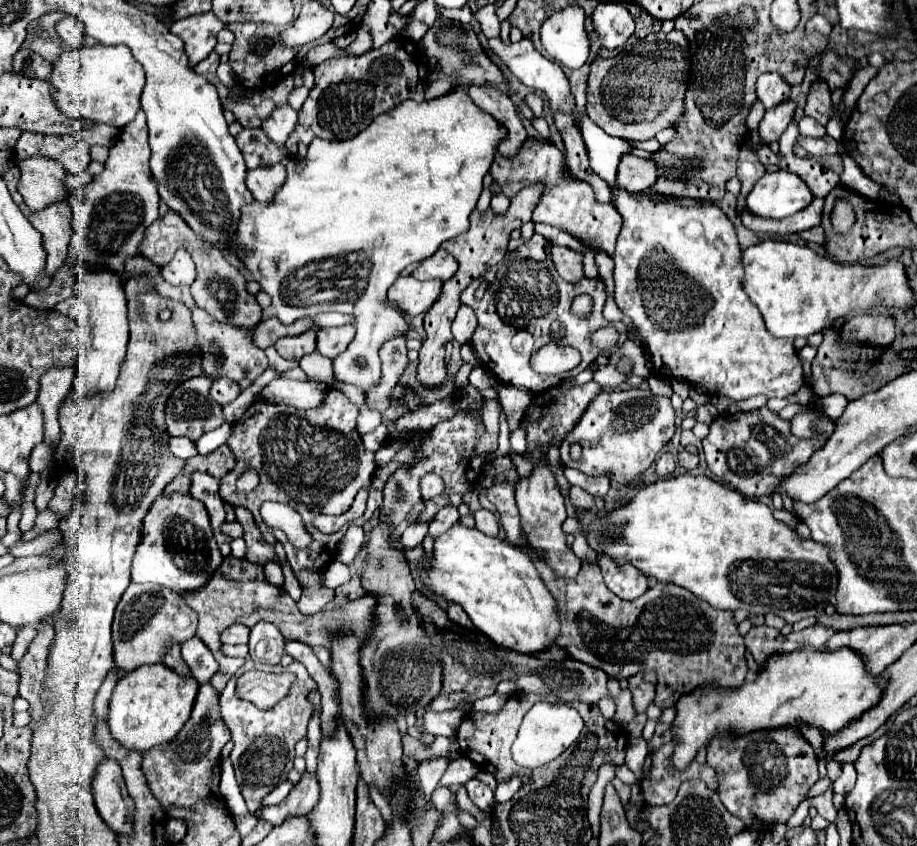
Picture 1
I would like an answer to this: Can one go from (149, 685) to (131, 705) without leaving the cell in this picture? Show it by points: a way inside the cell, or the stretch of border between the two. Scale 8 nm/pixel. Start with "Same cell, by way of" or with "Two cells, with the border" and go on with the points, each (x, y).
Same cell, by way of (134, 707)

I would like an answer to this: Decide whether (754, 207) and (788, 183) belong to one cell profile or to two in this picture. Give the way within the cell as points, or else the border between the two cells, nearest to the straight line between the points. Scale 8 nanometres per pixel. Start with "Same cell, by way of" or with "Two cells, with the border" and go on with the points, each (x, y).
Same cell, by way of (783, 190)

